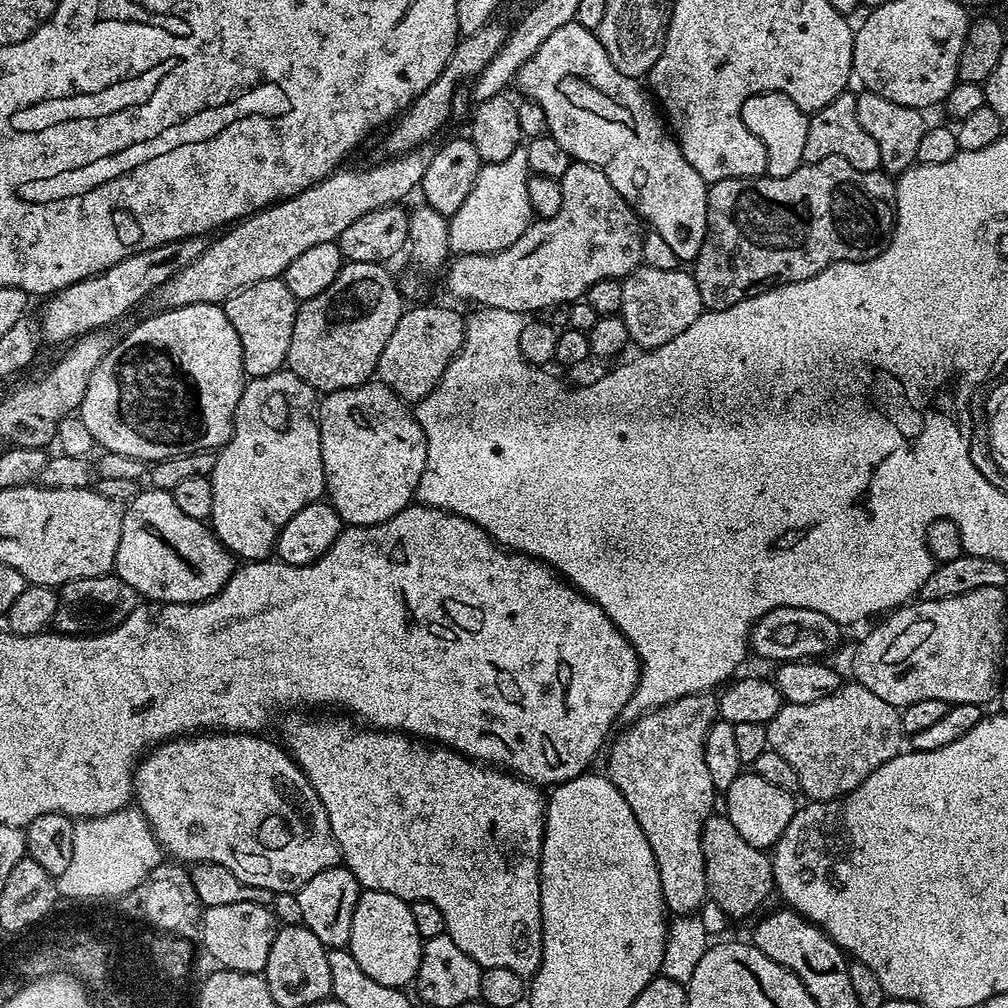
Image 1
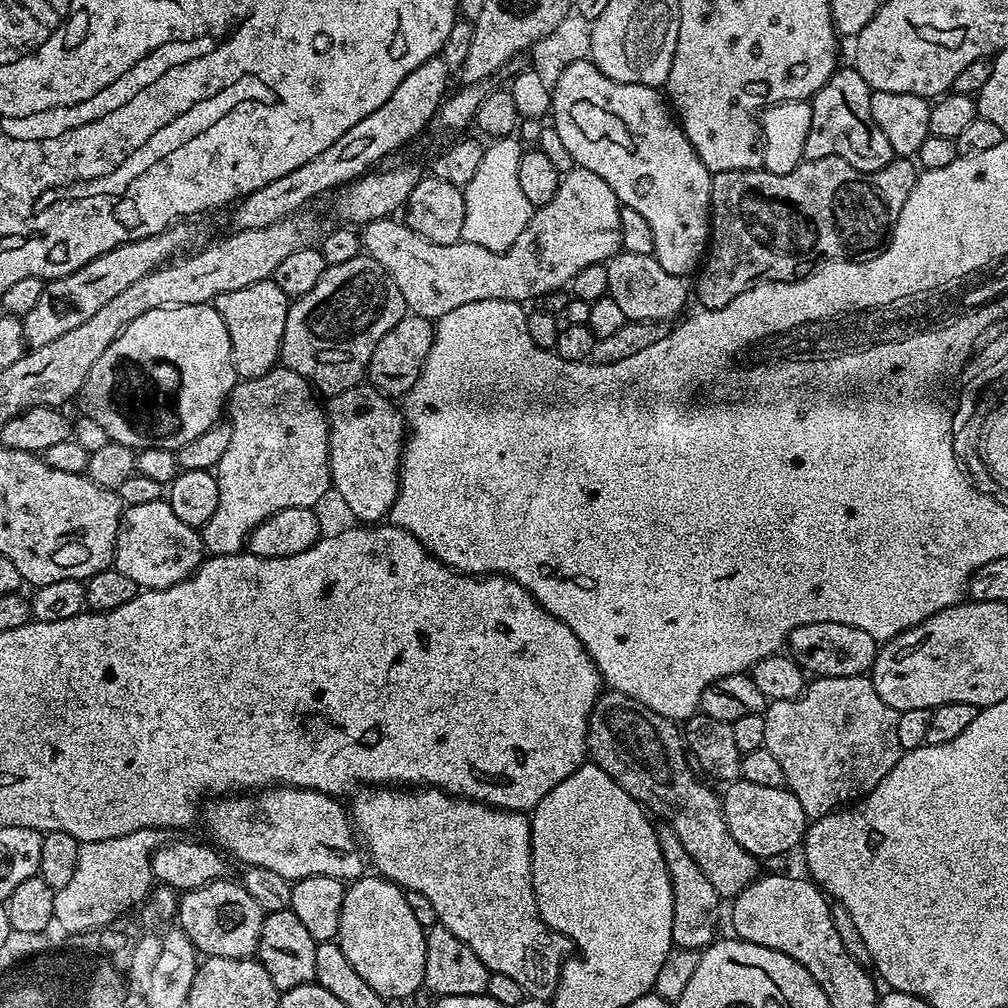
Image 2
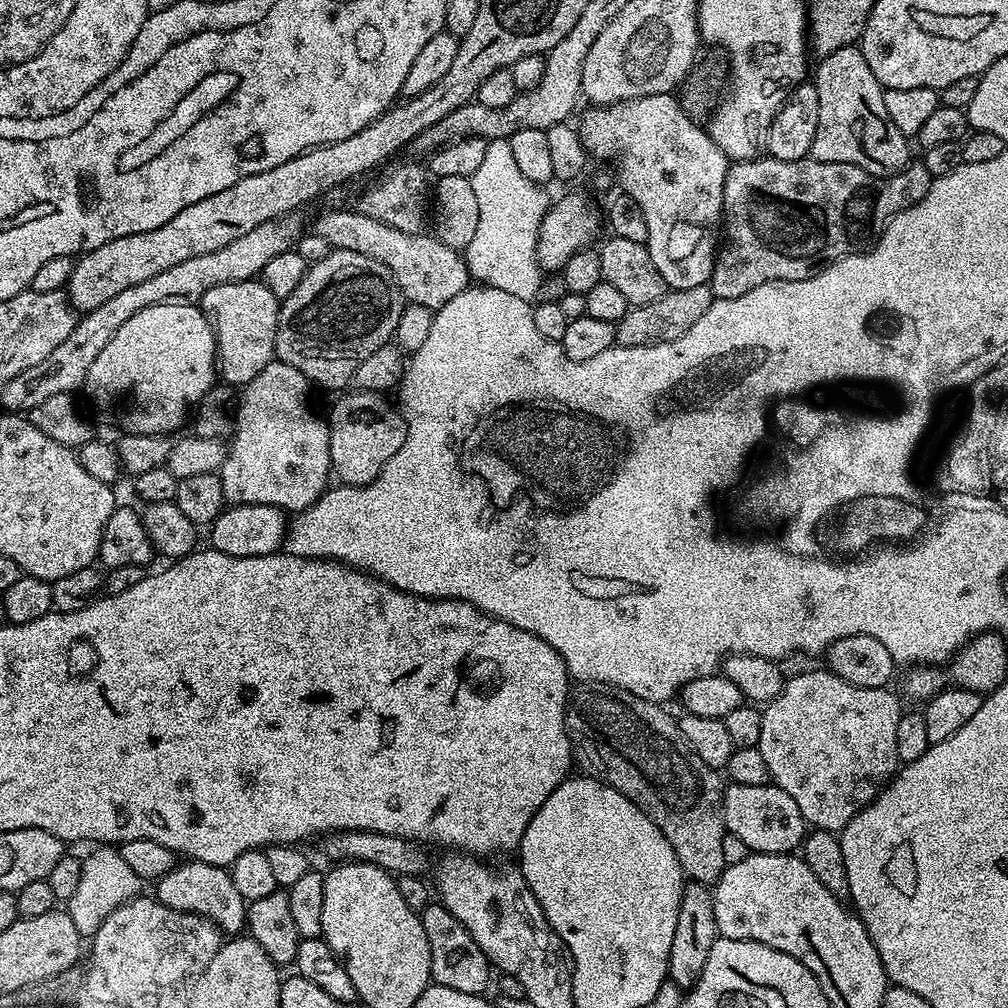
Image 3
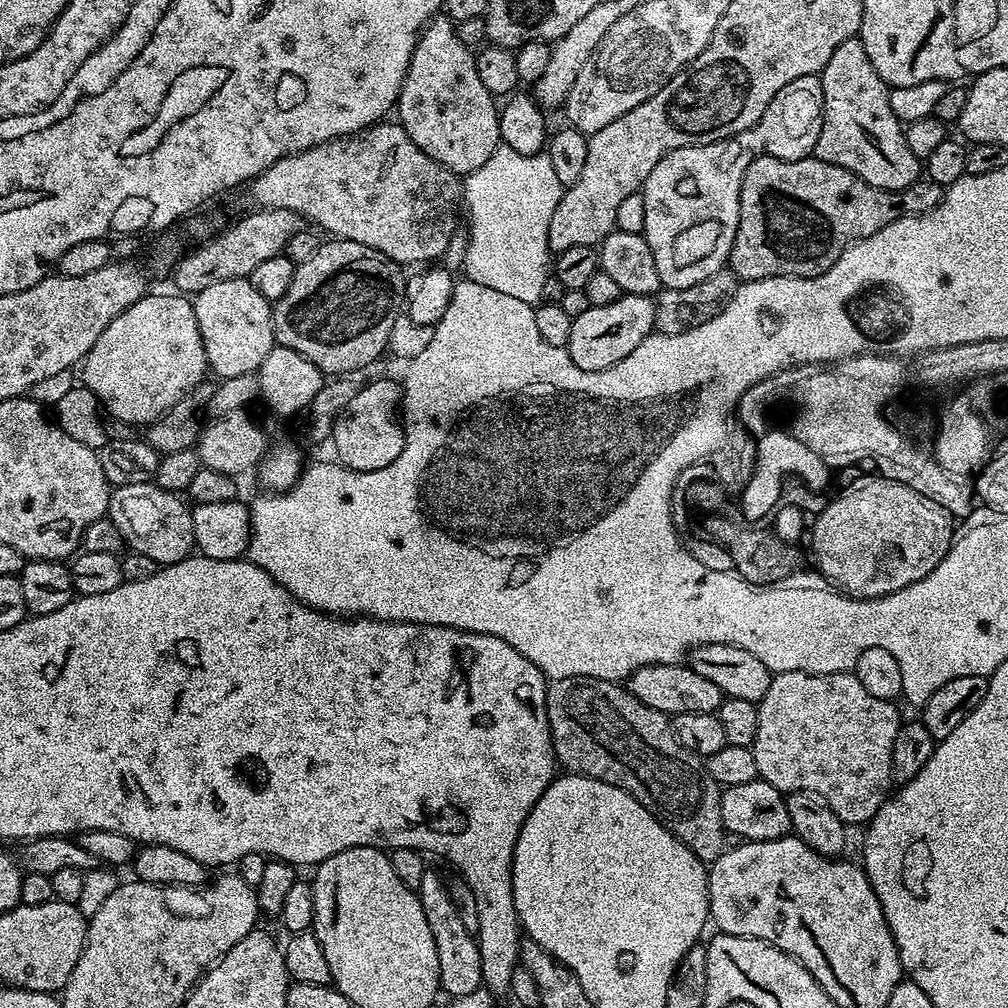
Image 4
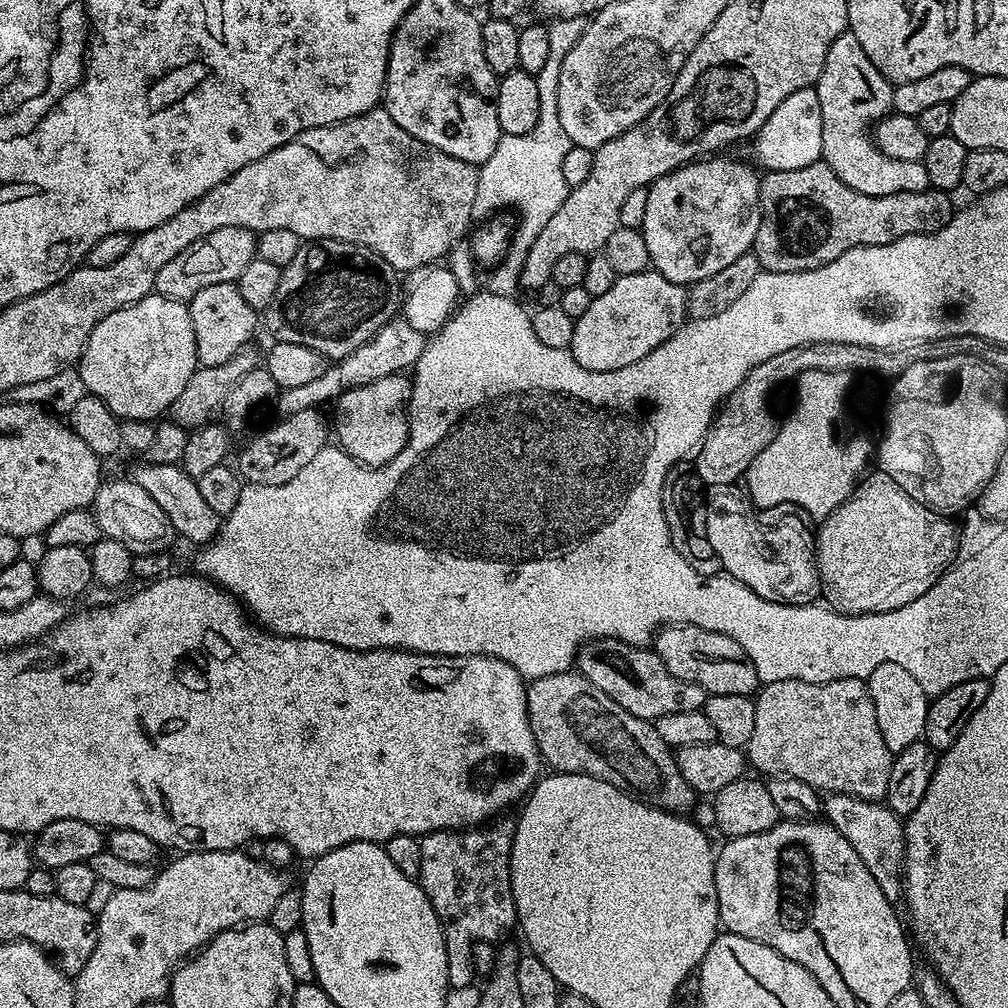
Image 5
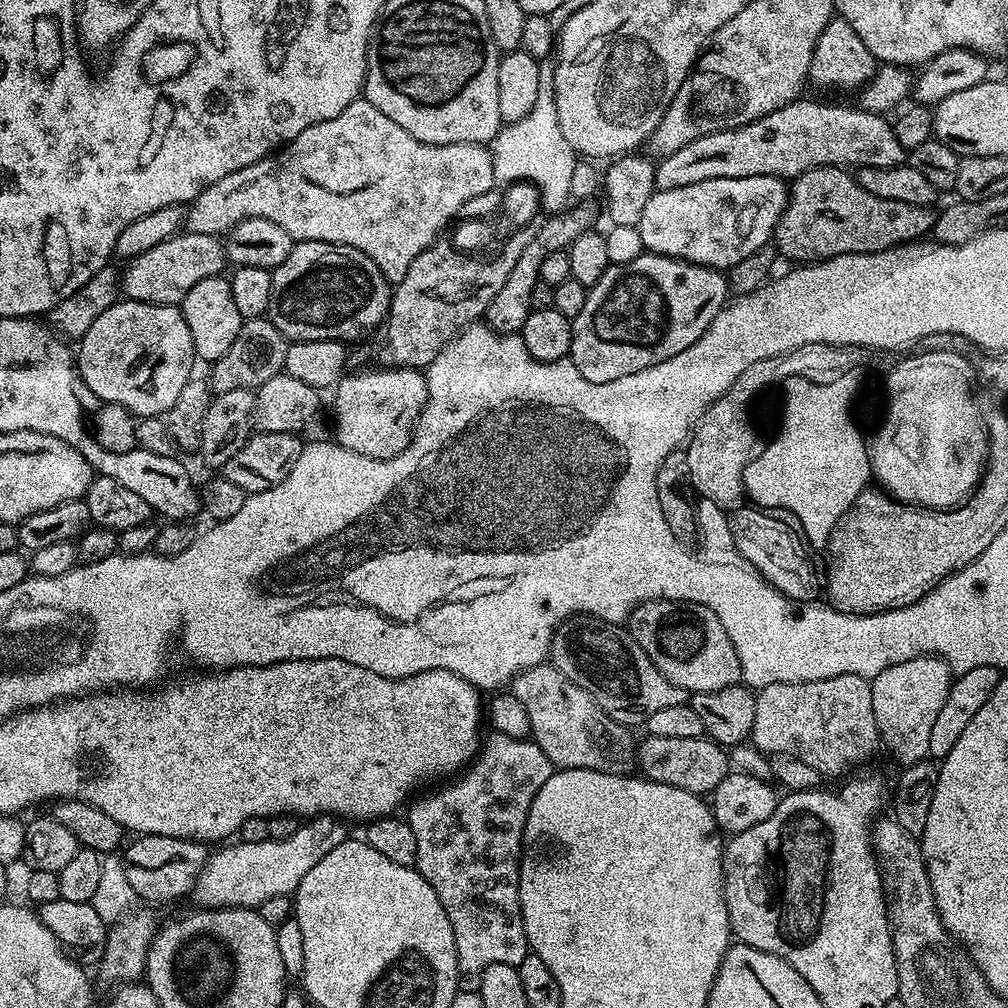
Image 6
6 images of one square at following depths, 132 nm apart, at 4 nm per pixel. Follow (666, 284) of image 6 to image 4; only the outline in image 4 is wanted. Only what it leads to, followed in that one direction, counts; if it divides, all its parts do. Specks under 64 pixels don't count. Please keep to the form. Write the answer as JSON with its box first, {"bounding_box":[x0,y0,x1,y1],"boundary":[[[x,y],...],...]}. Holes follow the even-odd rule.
{"bounding_box":[568,294,656,370],"boundary":[[[621,294],[618,302],[610,302],[610,306],[590,306],[586,314],[578,314],[572,318],[568,353],[574,366],[582,370],[606,370],[622,362],[626,354],[634,354],[638,342],[651,336],[655,327],[656,301],[653,297]]]}

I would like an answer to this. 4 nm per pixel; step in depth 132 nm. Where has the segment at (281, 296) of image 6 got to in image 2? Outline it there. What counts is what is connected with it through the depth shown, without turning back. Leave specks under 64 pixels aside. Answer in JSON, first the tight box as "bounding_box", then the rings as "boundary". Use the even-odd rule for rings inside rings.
{"bounding_box":[280,254,404,397],"boundary":[[[361,254],[350,262],[329,264],[314,290],[295,297],[288,305],[280,364],[306,378],[321,397],[337,396],[365,379],[374,346],[404,315],[402,290],[394,286],[394,278],[376,260]]]}

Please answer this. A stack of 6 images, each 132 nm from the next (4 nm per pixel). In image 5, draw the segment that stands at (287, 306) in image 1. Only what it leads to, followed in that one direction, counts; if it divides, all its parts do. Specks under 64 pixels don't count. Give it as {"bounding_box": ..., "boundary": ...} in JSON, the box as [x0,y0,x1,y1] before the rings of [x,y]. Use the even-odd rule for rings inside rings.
{"bounding_box":[187,283,258,366],"boundary":[[[235,283],[206,286],[206,290],[198,290],[194,298],[187,301],[190,322],[194,322],[194,342],[196,358],[203,366],[222,366],[234,354],[249,347],[252,335],[258,328],[258,313],[238,294]]]}

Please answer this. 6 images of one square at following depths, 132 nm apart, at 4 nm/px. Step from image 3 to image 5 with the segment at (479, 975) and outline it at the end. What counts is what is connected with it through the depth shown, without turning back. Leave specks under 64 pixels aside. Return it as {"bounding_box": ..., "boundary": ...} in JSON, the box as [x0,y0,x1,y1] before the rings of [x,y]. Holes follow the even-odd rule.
{"bounding_box":[418,818,516,988],"boundary":[[[512,818],[504,819],[497,819],[487,826],[431,832],[420,837],[422,870],[418,883],[426,898],[430,898],[434,914],[438,914],[440,923],[444,925],[446,978],[449,988],[473,983],[471,946],[476,940],[489,935],[492,924],[516,924],[508,861],[512,852],[512,839],[516,833],[516,822]]]}

